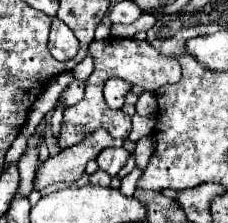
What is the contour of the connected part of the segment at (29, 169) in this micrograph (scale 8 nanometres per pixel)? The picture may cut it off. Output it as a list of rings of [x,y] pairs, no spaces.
[[[33,134],[33,138],[29,140],[29,150],[25,152],[25,156],[21,156],[19,160],[19,174],[21,174],[21,184],[19,190],[23,196],[29,196],[31,188],[33,188],[33,180],[35,180],[35,170],[37,170],[37,144],[39,144],[39,134]]]

